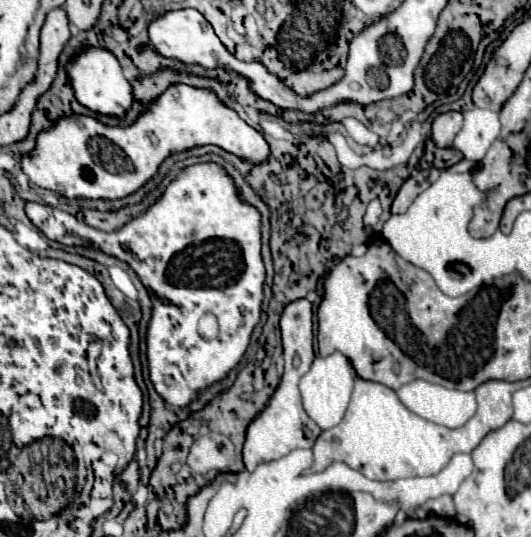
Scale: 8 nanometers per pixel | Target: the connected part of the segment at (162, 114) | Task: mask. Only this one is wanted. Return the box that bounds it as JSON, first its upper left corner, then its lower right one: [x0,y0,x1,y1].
[22,85,270,199]

